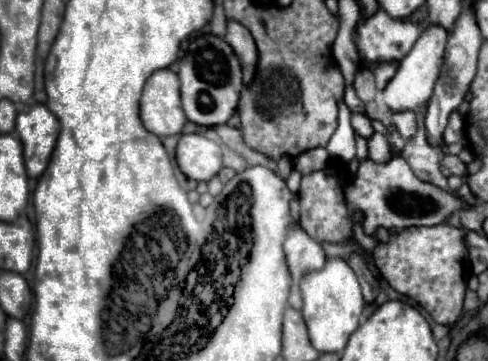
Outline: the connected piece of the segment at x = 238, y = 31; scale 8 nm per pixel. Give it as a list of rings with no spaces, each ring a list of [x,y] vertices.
[[[228,22],[228,32],[224,36],[224,40],[234,48],[240,64],[242,64],[242,72],[246,76],[246,84],[252,82],[254,72],[256,72],[256,64],[258,64],[258,54],[256,54],[256,44],[252,34],[238,22]]]

